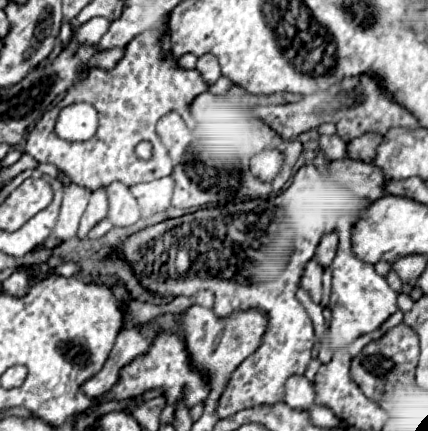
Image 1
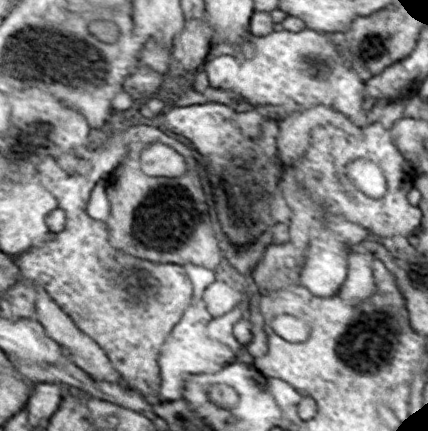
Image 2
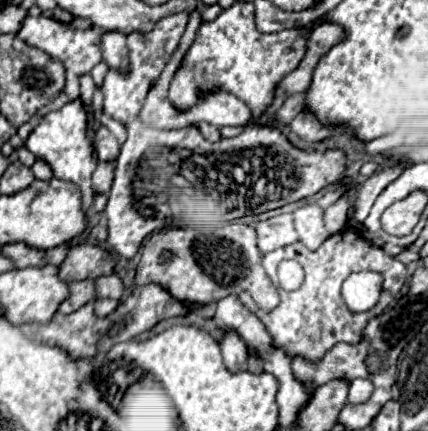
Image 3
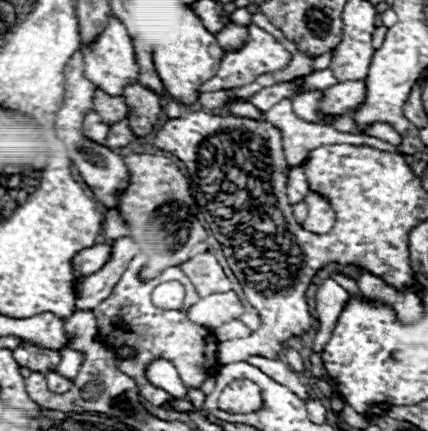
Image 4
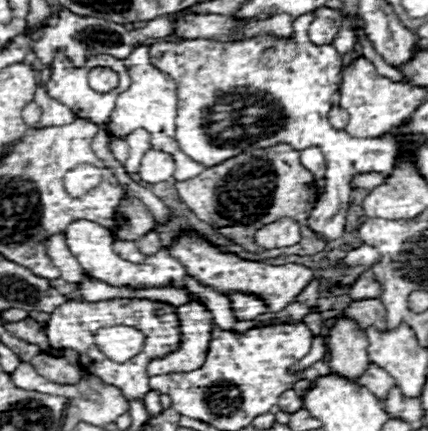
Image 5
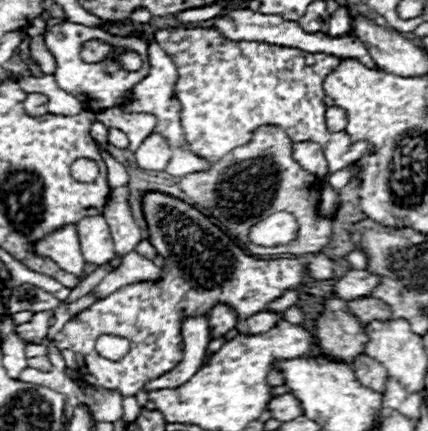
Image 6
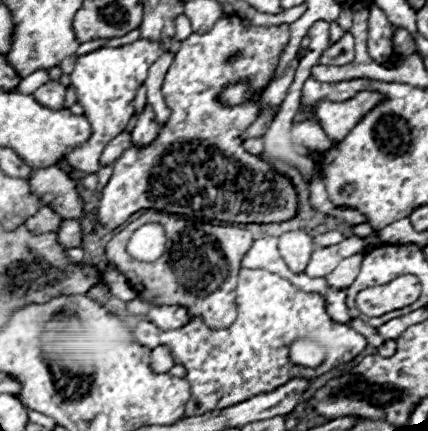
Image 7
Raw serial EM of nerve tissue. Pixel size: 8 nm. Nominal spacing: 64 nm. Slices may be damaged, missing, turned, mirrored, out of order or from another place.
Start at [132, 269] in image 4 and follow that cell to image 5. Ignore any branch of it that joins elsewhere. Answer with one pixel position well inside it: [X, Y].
[240, 97]

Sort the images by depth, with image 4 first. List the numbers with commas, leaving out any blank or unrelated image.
4, 3, 1, 7, 6, 2, 5

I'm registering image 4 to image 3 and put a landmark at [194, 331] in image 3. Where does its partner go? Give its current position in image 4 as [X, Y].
[89, 218]

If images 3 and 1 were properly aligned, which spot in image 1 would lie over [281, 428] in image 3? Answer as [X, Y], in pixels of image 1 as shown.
[170, 1]

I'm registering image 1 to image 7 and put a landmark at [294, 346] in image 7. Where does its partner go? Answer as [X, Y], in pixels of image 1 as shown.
[92, 124]

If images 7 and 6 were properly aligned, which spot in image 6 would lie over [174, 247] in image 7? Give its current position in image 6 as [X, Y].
[259, 212]

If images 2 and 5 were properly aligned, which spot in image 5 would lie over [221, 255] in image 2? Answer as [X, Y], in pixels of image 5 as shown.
[180, 199]

